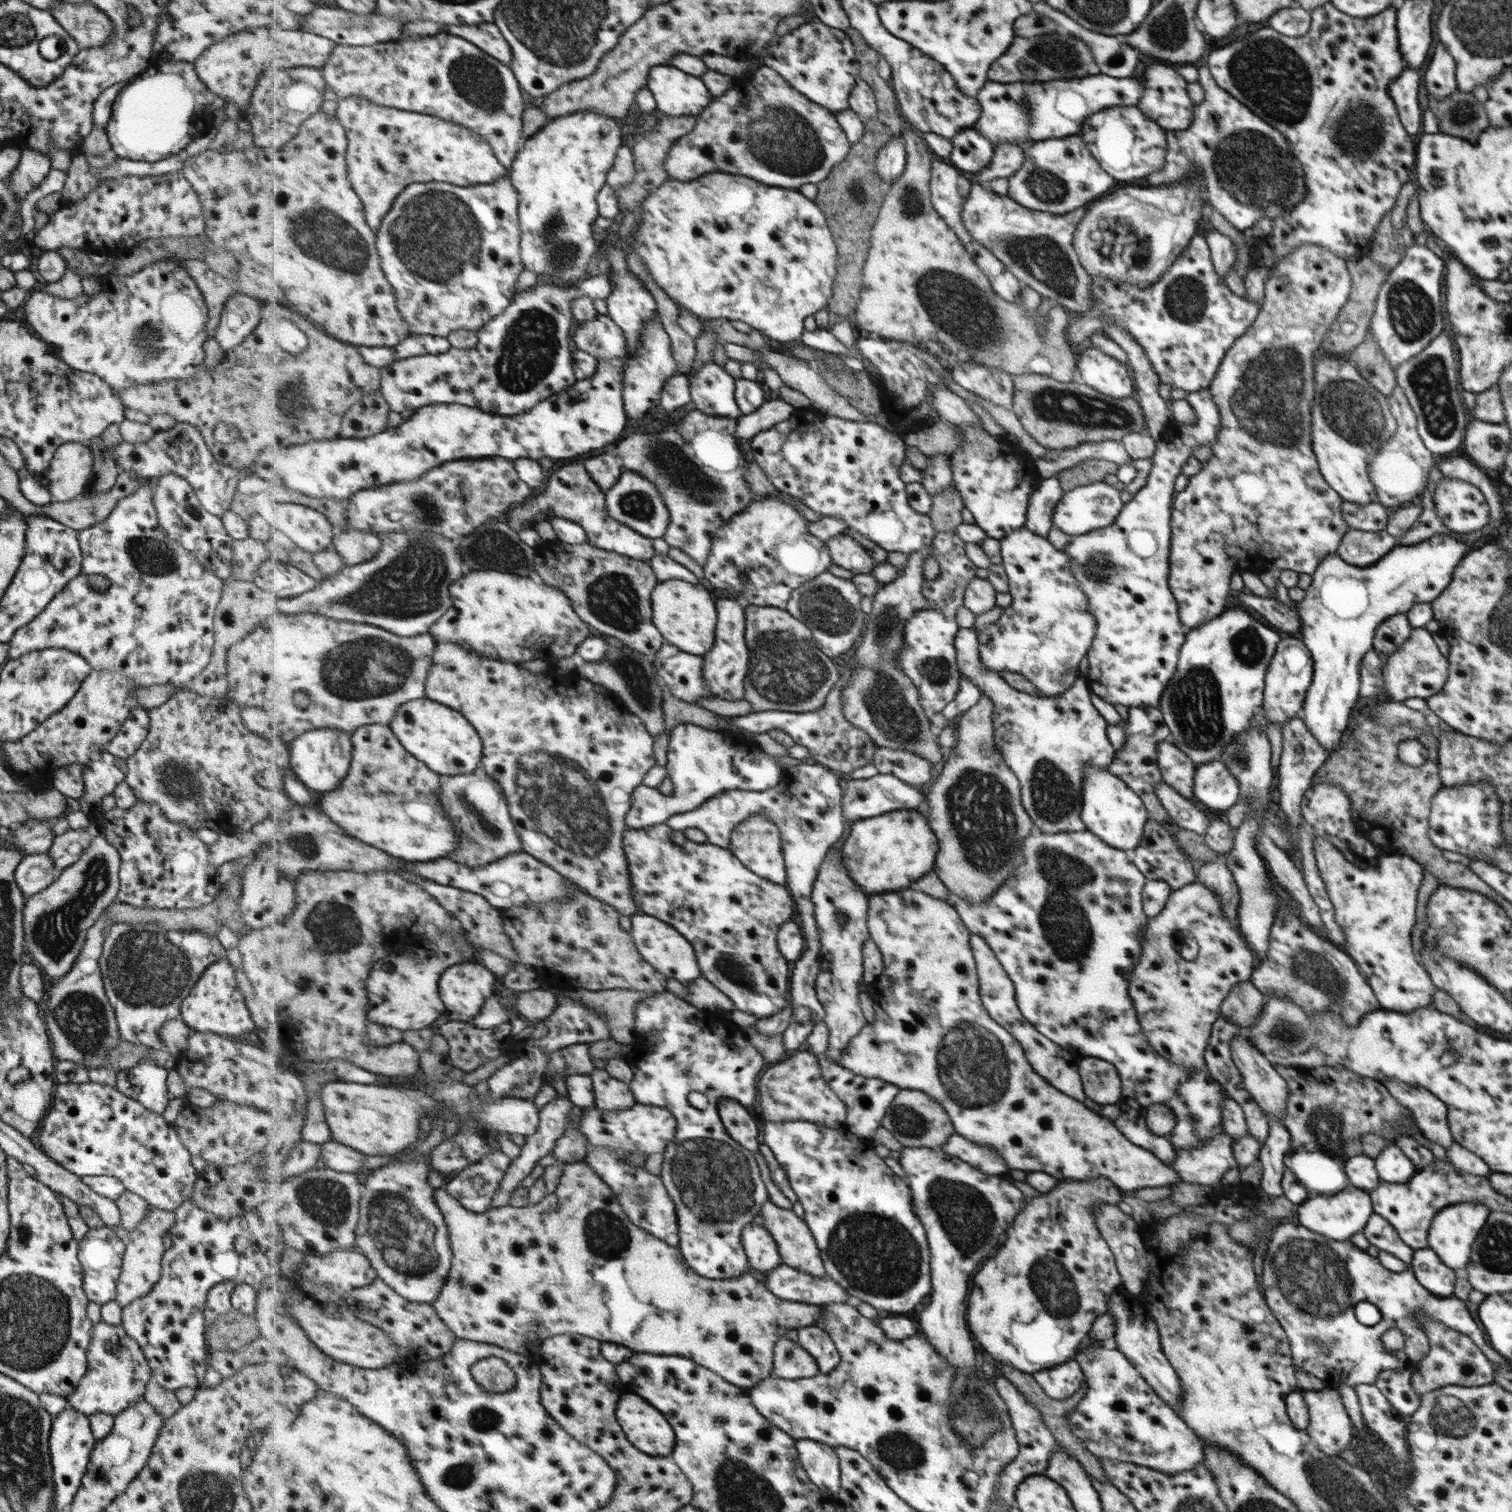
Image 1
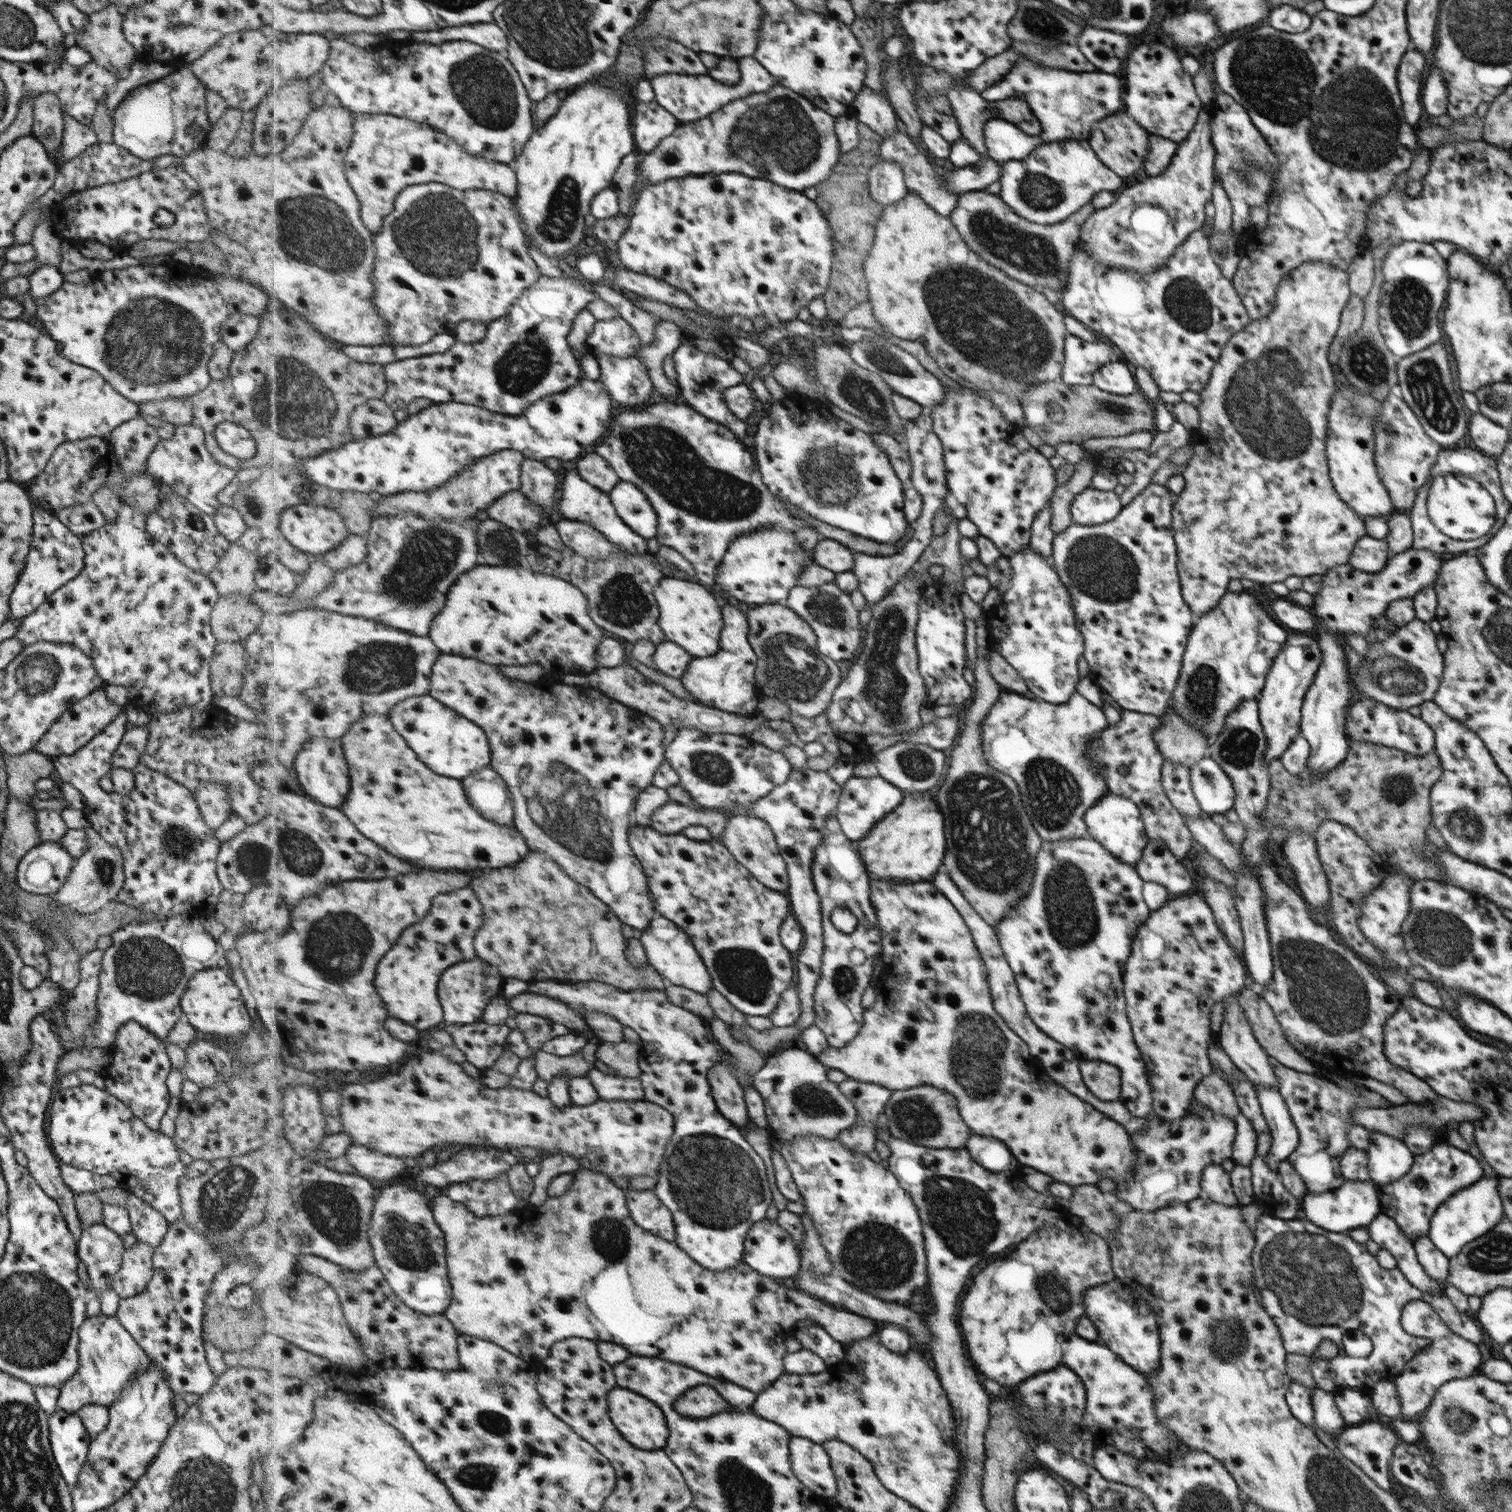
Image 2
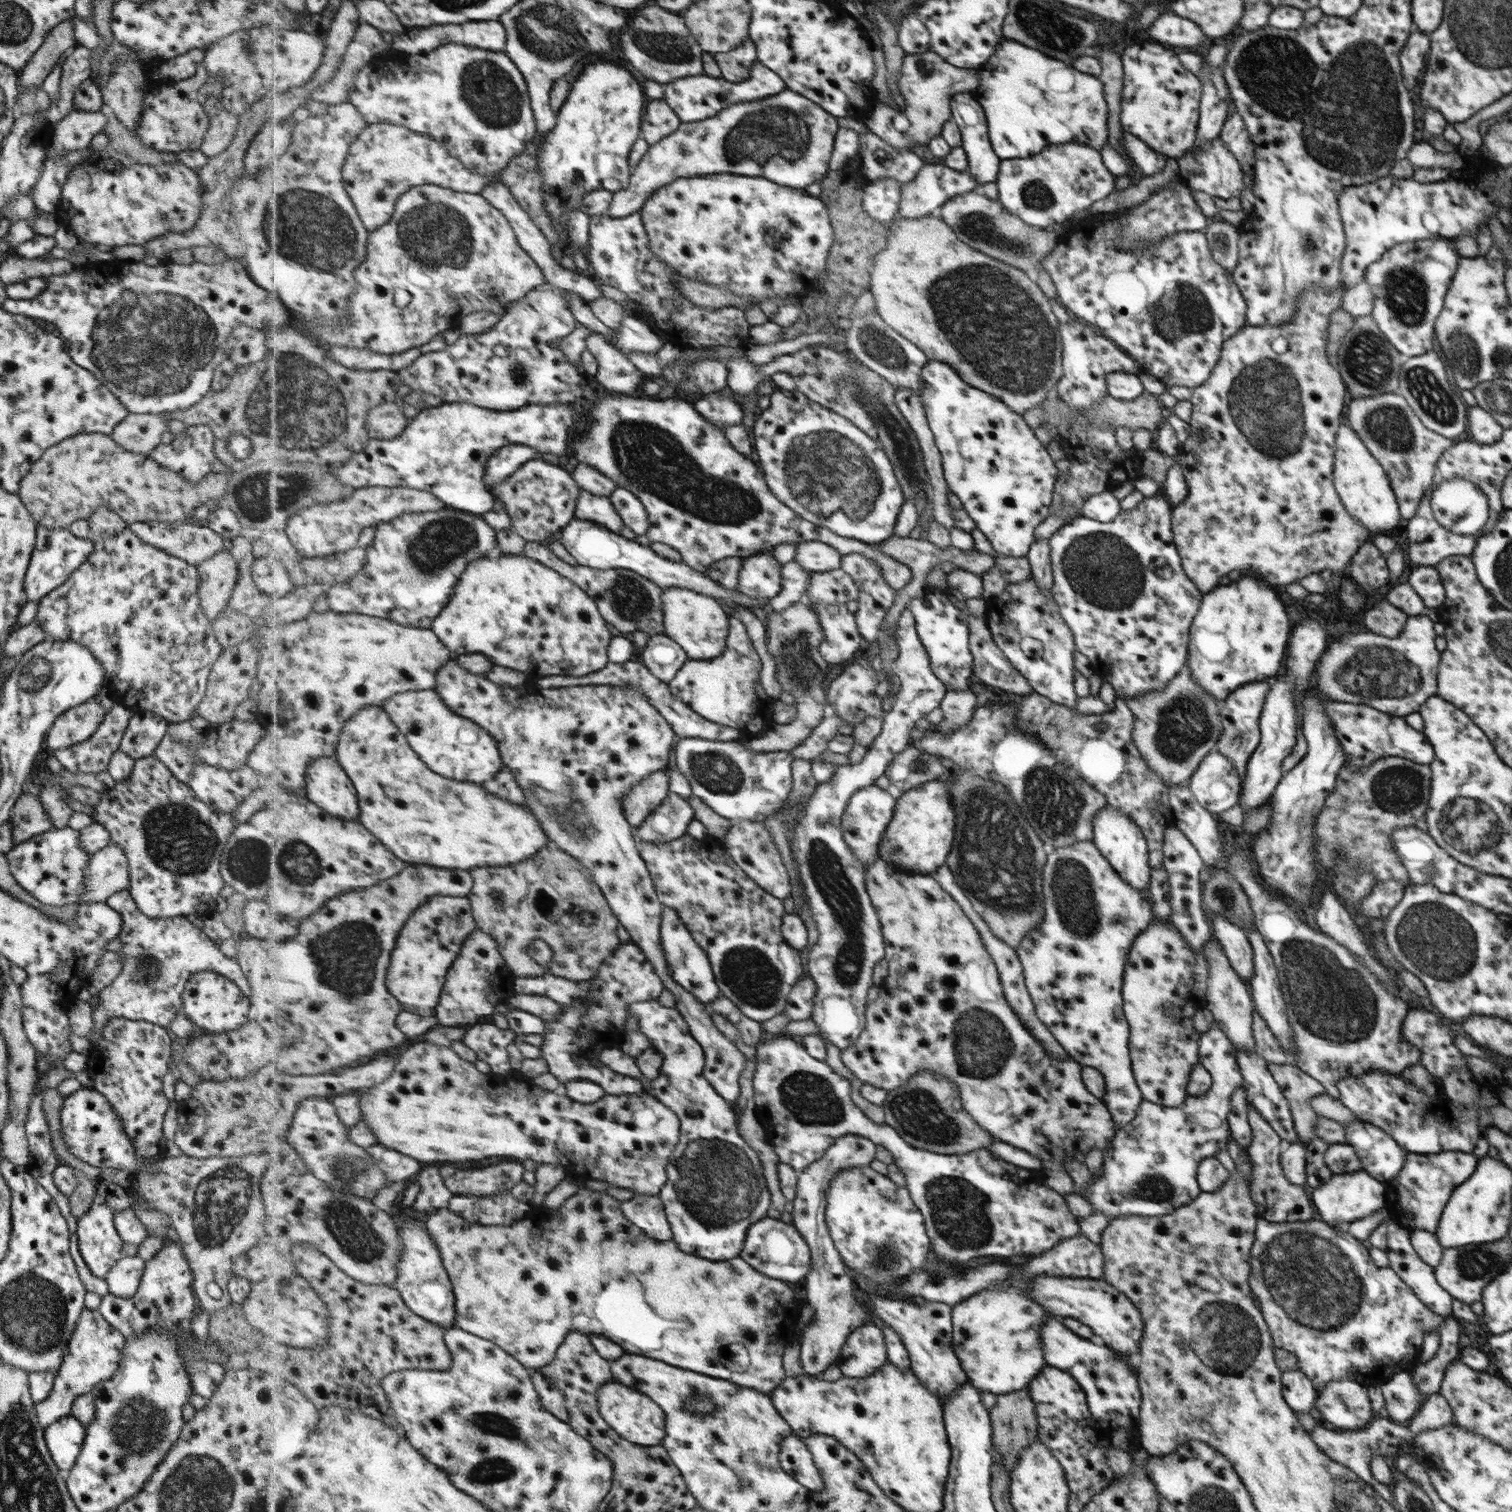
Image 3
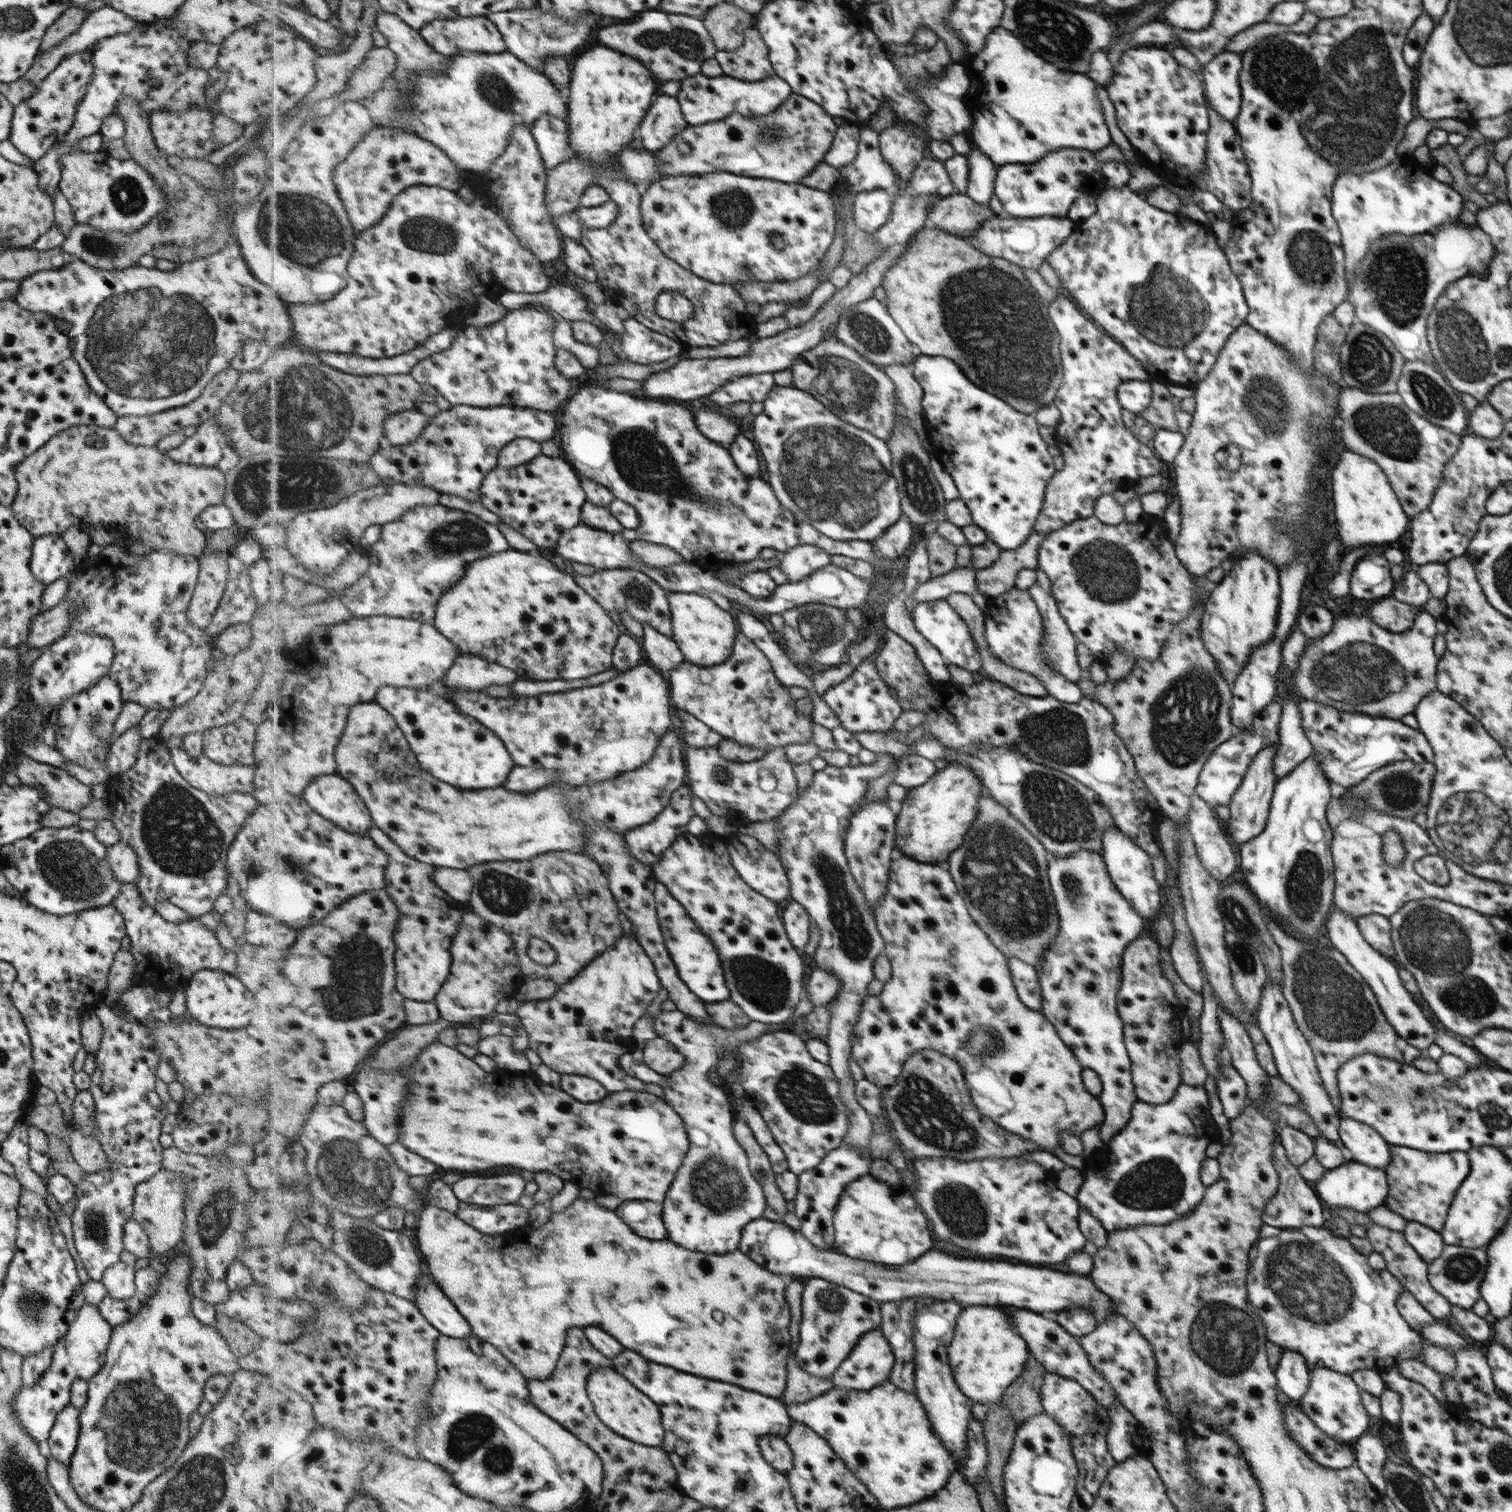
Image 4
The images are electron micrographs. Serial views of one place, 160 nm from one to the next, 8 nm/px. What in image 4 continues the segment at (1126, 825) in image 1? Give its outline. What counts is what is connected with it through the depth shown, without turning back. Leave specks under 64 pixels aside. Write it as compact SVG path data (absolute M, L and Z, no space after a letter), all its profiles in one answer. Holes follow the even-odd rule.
M1116 825L1112 828L1106 828L1102 836L1101 858L1104 860L1105 868L1116 885L1116 889L1123 894L1125 900L1132 905L1140 917L1145 921L1146 931L1148 930L1148 920L1155 918L1159 914L1159 886L1153 878L1154 868L1151 868L1149 856L1145 854L1144 849L1139 848L1131 836L1125 836Z

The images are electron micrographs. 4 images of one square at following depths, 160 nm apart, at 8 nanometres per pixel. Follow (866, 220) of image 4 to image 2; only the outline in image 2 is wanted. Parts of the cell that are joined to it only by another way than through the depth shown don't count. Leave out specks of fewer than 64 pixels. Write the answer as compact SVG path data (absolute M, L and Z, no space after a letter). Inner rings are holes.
M878 161L868 176L872 197L884 207L897 204L910 193L903 167L898 162Z

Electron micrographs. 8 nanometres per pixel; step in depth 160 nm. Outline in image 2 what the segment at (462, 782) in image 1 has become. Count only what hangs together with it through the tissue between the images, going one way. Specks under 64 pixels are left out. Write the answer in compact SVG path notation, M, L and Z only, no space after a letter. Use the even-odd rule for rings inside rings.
M491 766L474 772L463 780L464 787L469 790L469 800L473 806L489 820L502 825L513 825L516 808L511 798L511 792L504 778Z

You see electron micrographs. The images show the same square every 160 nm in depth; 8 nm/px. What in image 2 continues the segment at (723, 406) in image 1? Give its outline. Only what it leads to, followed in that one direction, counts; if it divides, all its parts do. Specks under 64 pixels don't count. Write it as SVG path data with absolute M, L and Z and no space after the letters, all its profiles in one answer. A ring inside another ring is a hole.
M688 341L681 344L672 354L672 357L678 374L677 383L682 389L682 400L712 421L728 425L740 439L743 438L747 434L747 424L728 407L724 397L725 389L740 385L743 382L743 374L735 370L730 361L719 358L716 354L703 352L699 347Z

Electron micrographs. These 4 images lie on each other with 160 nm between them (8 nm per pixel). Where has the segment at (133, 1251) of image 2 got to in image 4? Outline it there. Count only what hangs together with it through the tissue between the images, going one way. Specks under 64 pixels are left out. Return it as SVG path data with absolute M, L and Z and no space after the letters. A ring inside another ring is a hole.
M121 1261L108 1266L100 1279L106 1295L112 1299L131 1298L134 1293L134 1267Z

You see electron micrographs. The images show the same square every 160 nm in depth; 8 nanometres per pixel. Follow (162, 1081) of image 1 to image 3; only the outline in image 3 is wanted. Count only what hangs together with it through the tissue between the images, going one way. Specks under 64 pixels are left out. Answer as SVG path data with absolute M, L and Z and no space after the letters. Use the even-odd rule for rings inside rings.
M111 1018L101 1030L101 1038L93 1044L89 1053L91 1072L89 1088L100 1092L121 1121L123 1133L129 1139L136 1154L136 1160L146 1164L157 1164L164 1156L164 1138L162 1135L163 1114L167 1110L168 1100L162 1093L162 1077L168 1072L171 1038L166 1030L141 1020Z

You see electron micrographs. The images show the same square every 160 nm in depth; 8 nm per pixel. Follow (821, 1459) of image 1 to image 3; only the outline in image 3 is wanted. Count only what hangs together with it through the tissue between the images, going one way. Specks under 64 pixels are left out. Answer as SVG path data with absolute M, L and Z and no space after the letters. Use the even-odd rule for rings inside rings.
M797 1434L785 1437L780 1447L780 1463L785 1471L812 1492L821 1492L825 1488L821 1471L802 1437Z

